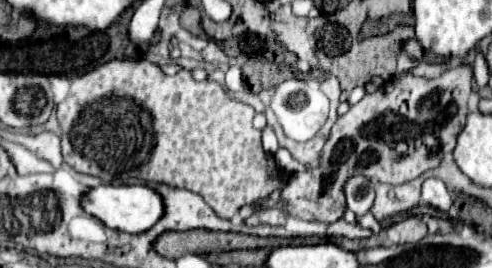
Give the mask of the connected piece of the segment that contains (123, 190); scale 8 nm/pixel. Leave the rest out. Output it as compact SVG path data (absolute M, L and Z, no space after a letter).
M99 185L83 197L83 207L89 215L97 217L107 227L131 235L149 231L165 215L163 197L147 185Z

